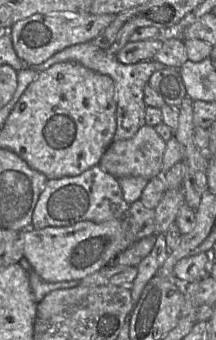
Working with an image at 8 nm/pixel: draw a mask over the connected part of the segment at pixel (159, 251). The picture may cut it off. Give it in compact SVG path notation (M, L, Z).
M157 234L152 250L136 266L137 276L131 286L128 286L131 289L133 308L139 300L144 287L148 281L157 274L157 271L162 266L168 255L165 234Z

